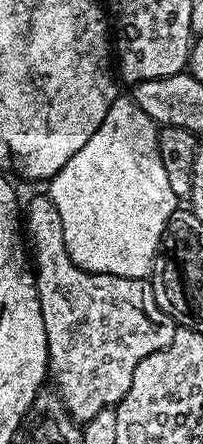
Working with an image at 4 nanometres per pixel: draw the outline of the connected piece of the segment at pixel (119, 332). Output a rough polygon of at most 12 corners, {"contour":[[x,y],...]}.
{"contour":[[50,196],[25,237],[49,377],[75,421],[114,409],[177,326],[150,280],[90,273]]}

